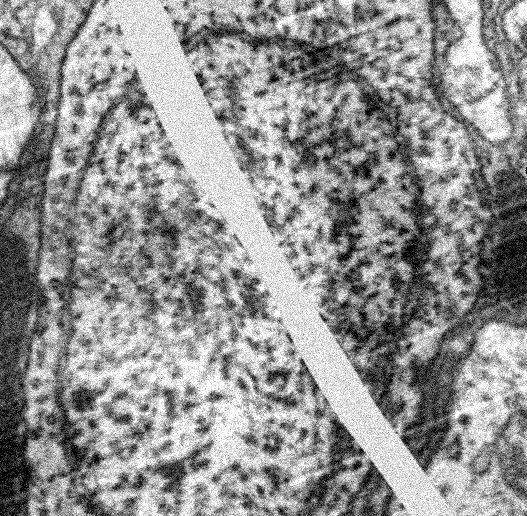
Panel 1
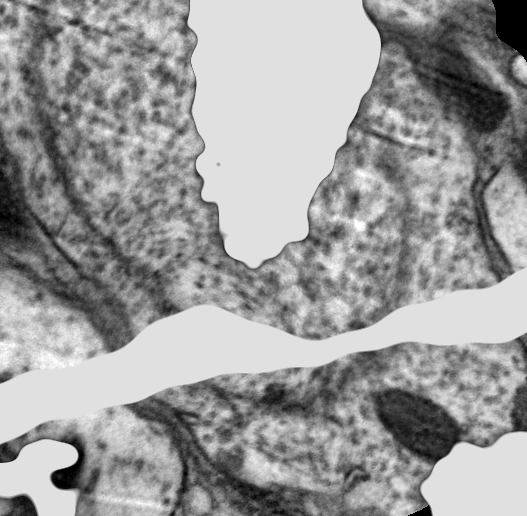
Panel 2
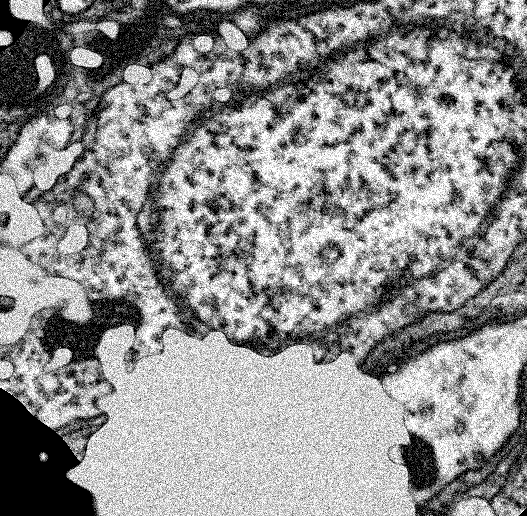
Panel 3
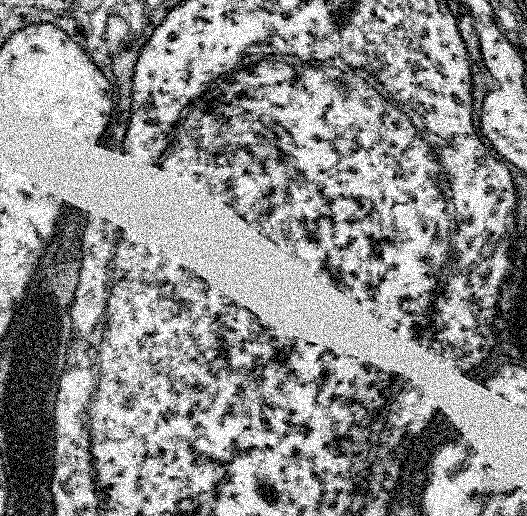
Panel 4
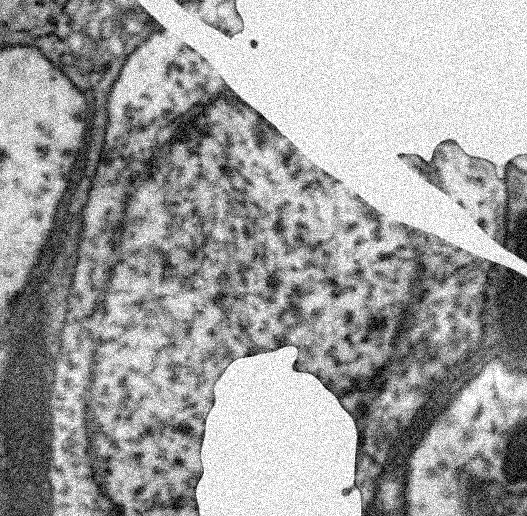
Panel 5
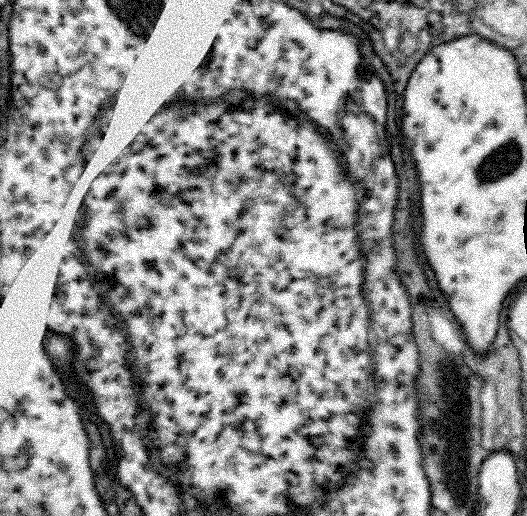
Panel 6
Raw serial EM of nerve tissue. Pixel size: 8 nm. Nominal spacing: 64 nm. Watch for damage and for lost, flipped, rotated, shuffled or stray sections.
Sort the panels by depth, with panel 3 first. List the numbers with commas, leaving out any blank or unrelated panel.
3, 6, 2, 5, 4, 1

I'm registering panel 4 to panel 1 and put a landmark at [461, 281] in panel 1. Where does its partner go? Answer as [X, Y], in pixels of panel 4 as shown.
[479, 337]

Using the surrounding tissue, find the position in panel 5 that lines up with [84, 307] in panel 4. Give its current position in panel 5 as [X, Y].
[81, 291]

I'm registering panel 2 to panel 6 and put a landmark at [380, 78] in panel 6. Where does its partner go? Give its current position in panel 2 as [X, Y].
[213, 456]

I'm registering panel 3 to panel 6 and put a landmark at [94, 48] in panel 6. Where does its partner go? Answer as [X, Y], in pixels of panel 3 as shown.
[96, 263]

